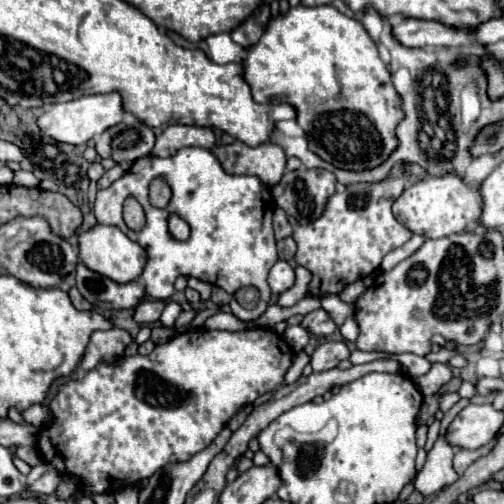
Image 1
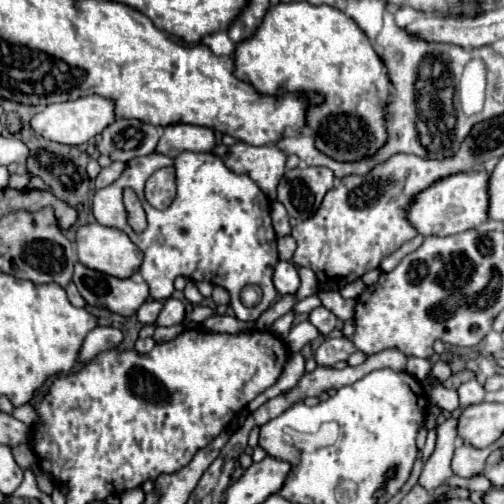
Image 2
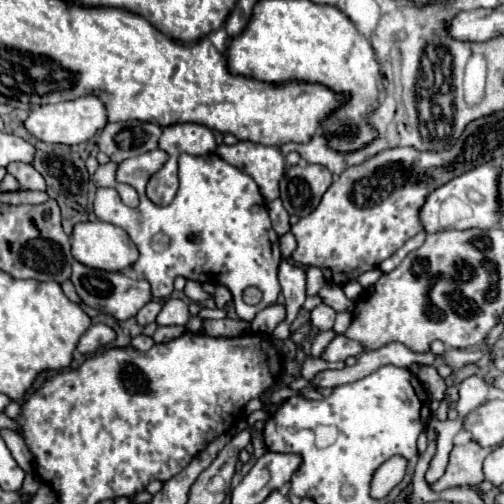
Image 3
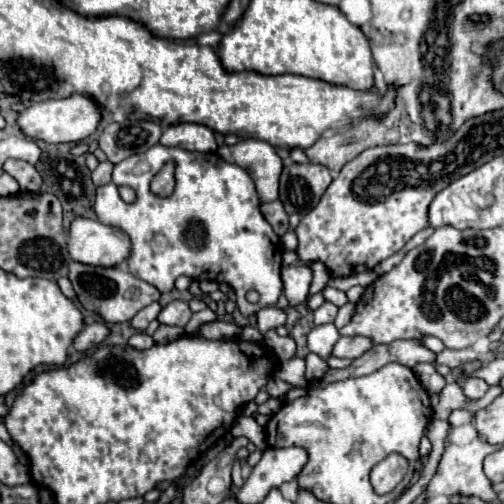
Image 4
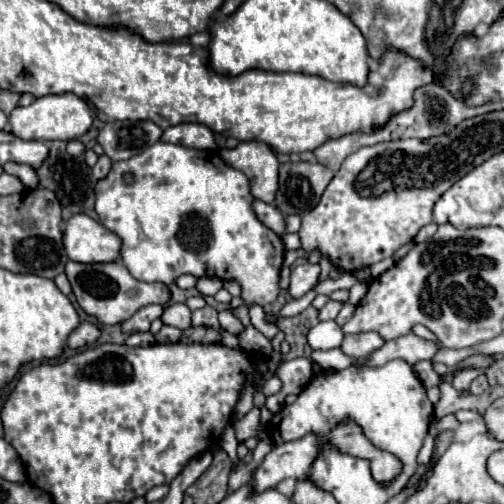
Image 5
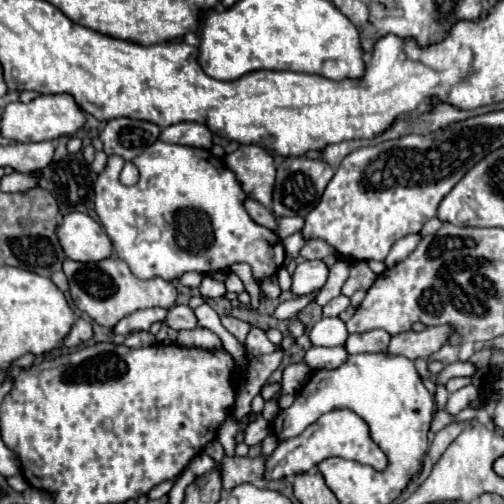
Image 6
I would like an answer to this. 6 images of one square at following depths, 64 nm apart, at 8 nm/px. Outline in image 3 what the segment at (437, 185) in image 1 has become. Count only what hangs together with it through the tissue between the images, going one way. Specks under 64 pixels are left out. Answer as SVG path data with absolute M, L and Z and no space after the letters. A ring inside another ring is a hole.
M482 164L476 166L448 184L436 188L426 196L426 202L420 208L420 222L428 234L444 230L468 230L468 228L490 228L500 220L498 212L498 166Z

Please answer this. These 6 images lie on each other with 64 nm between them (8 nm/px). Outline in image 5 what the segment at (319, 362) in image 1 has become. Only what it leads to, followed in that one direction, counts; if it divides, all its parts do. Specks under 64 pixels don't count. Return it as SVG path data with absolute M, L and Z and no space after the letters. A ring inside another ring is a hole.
M366 332L366 334L352 334L352 336L344 336L340 350L350 356L350 358L366 358L370 352L374 352L376 348L380 348L384 344L384 340L376 334L376 332Z

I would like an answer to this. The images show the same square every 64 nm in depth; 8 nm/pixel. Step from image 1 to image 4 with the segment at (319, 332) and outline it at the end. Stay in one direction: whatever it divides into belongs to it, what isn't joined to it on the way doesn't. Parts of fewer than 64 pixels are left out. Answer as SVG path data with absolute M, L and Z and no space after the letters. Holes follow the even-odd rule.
M324 302L318 310L314 310L314 324L320 326L320 324L330 324L330 322L334 322L336 312L338 312L338 308L336 308L334 304Z

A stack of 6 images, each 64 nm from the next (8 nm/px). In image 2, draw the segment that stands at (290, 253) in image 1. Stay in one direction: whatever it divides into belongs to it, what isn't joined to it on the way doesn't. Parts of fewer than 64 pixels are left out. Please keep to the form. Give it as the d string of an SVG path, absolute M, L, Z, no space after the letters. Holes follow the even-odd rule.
M284 236L278 240L278 256L286 262L292 260L294 256L294 250L296 250L296 240L292 236Z

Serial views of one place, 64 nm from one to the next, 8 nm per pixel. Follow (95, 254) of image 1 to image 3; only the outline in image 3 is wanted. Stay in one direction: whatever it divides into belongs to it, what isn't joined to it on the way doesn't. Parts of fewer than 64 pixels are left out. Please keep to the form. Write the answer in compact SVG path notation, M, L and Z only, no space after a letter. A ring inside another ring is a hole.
M82 222L74 226L72 232L72 254L84 266L106 270L106 272L126 272L138 260L138 248L132 244L128 234L112 224L106 222Z

